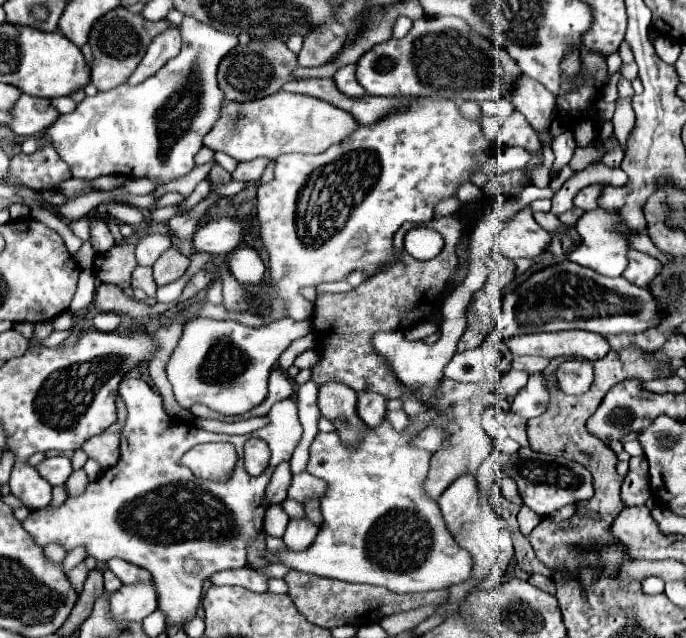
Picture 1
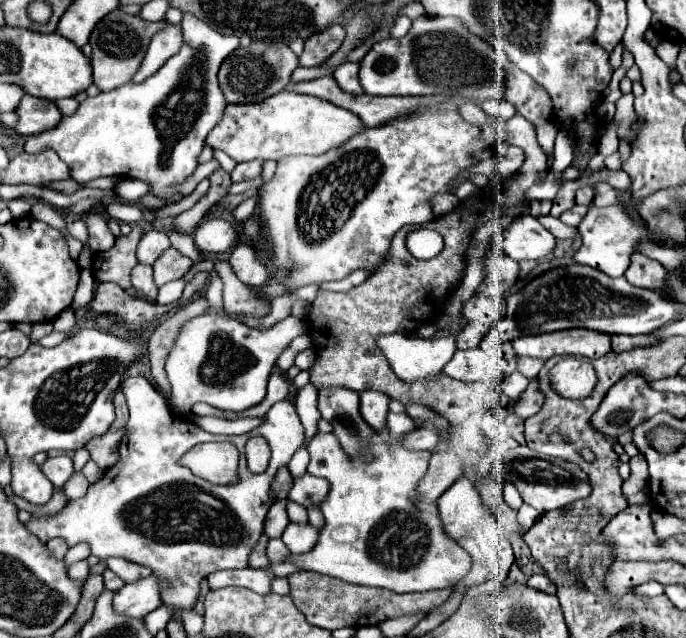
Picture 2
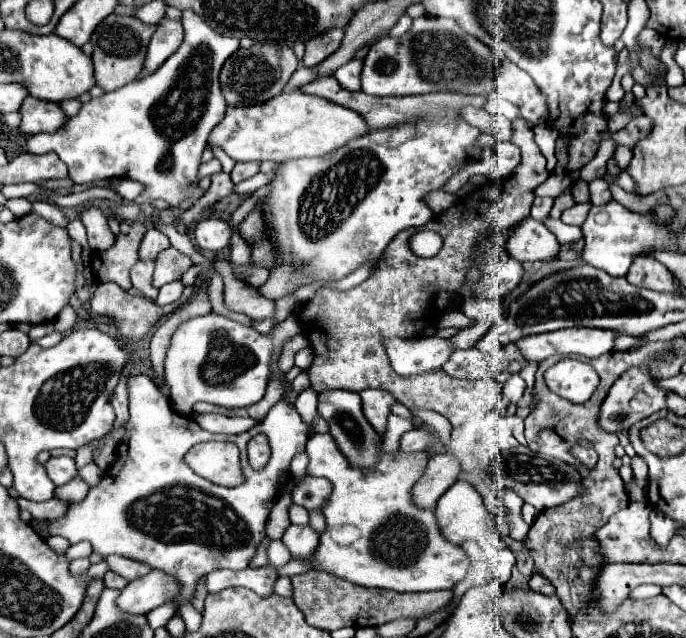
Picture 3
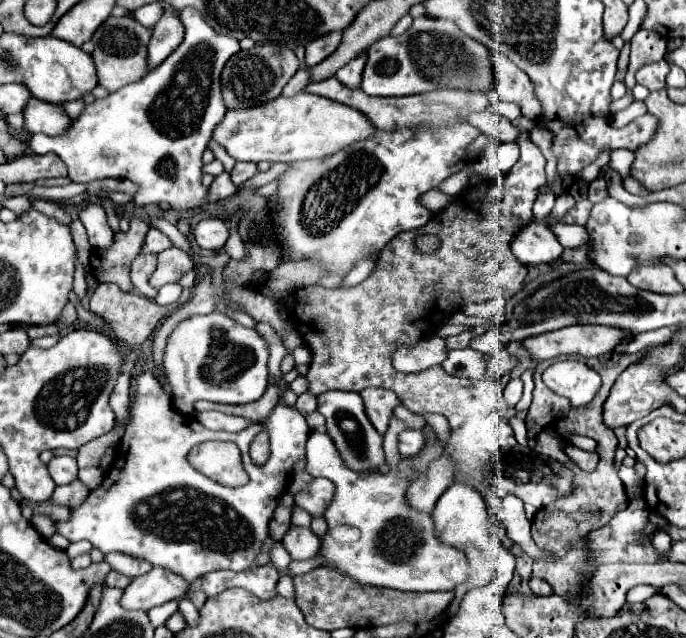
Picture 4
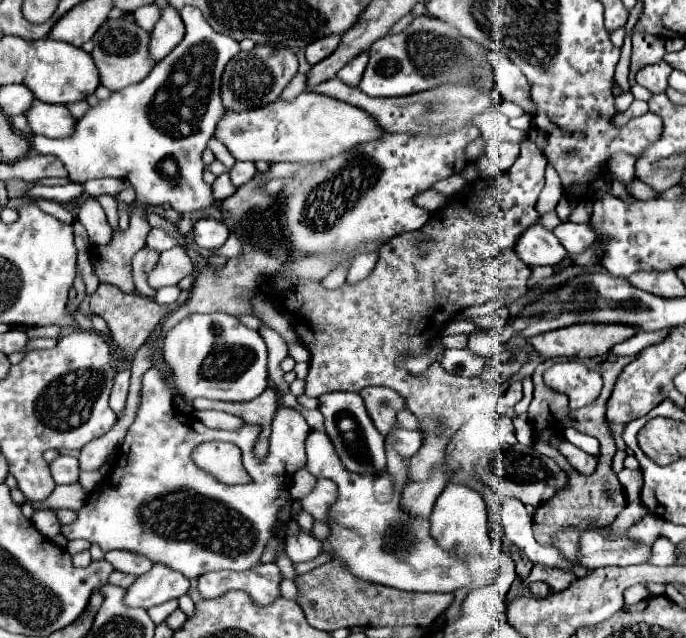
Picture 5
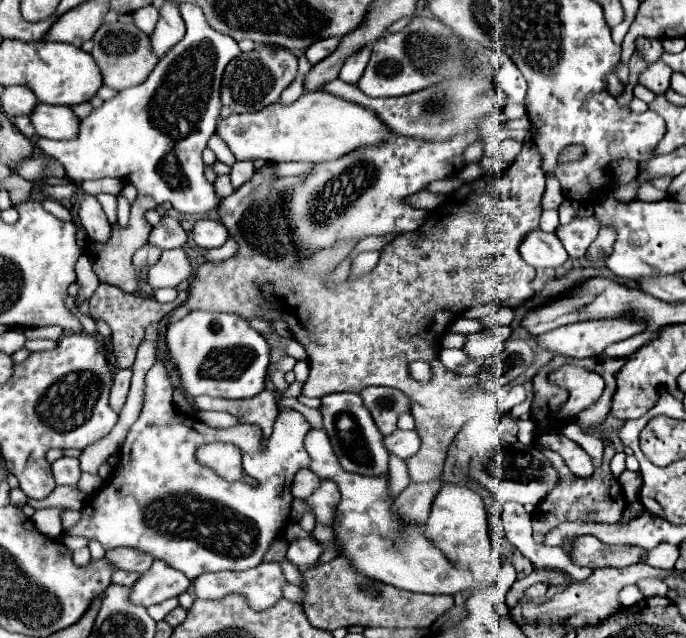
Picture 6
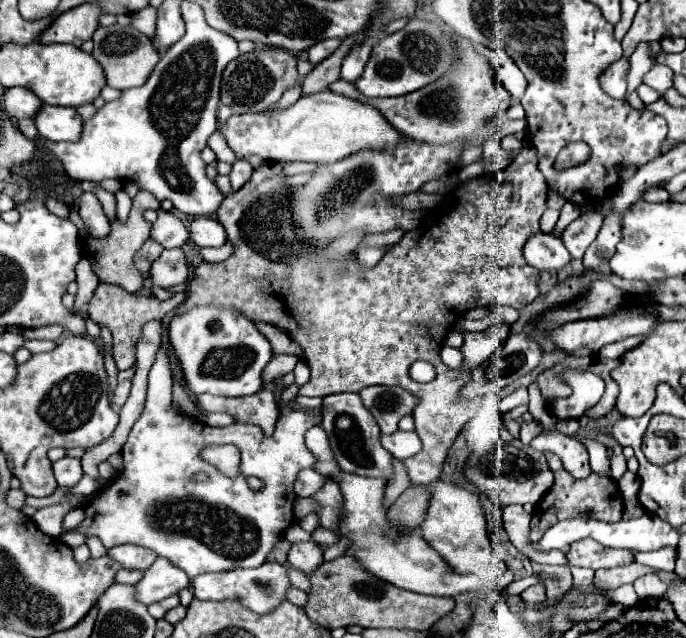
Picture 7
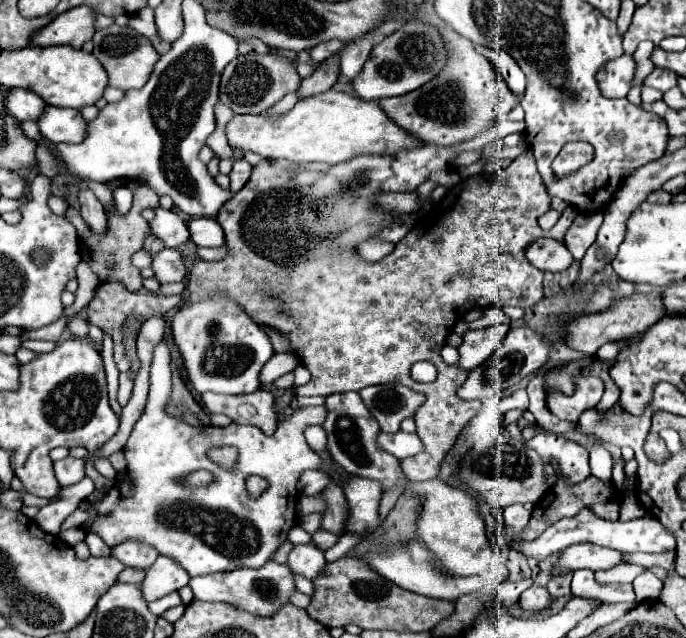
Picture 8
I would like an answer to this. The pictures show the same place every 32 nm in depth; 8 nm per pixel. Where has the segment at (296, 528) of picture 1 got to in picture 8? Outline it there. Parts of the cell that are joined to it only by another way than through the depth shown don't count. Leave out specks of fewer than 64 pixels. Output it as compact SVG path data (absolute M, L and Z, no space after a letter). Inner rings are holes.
M314 544L294 546L294 550L288 556L288 566L294 574L314 580L326 566L324 552L320 548L316 548Z

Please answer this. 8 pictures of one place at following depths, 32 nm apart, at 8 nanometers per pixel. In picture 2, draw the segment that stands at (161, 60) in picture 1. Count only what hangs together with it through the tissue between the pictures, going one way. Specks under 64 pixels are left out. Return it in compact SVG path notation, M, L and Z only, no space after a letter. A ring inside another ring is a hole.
M166 22L166 26L154 34L146 58L140 66L140 70L136 72L136 76L132 78L132 82L142 82L144 78L152 76L170 56L174 56L182 46L182 28L180 24L172 24Z

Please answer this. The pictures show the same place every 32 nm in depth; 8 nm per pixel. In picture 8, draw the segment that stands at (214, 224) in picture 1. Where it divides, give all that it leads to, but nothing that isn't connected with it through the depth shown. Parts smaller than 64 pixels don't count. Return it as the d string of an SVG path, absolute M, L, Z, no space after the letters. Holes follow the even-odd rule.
M194 218L188 224L190 230L190 240L196 246L208 246L208 248L216 248L224 244L224 232L220 228L220 224L212 218Z

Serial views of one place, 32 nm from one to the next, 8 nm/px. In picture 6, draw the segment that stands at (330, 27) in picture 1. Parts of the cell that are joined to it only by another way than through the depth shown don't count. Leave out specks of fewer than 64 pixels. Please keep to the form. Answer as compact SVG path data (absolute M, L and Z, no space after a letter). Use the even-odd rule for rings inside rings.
M326 38L320 40L316 44L312 44L310 48L306 48L306 58L310 60L310 64L318 64L320 60L324 60L326 56L330 56L340 44L340 38Z

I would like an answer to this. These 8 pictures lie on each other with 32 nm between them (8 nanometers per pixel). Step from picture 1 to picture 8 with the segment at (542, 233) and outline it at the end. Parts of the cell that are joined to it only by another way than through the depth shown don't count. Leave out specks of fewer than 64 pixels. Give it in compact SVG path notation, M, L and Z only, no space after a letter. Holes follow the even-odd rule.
M550 238L536 240L534 244L530 244L526 256L536 268L540 268L544 272L564 272L574 262L574 258L568 252L568 248L564 246L564 242L550 240Z

